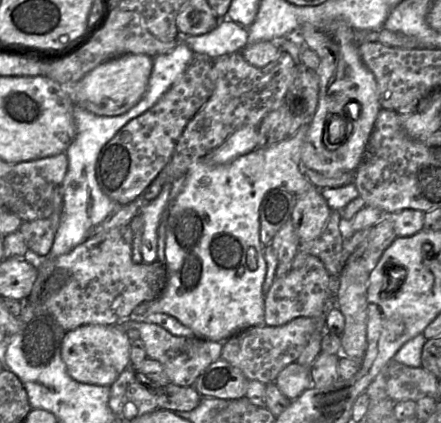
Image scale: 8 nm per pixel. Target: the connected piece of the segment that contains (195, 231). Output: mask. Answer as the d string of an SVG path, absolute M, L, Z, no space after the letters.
M303 124L293 136L267 148L256 147L227 164L214 165L199 159L190 166L183 188L167 204L166 287L157 298L137 306L134 309L137 316L168 314L192 329L197 338L215 342L226 341L247 328L264 325L262 286L267 264L260 241L259 206L271 189L281 188L297 196L314 187L300 172L301 148L308 128L309 124Z

